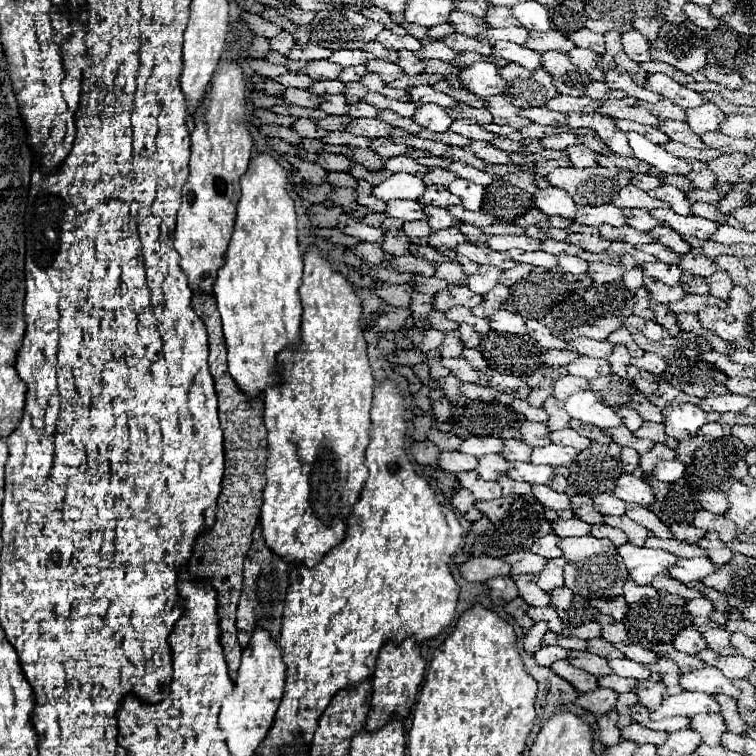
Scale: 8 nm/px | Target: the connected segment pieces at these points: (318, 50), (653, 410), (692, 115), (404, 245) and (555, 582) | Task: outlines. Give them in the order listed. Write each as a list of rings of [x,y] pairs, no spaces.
[[[305,44],[305,46],[297,46],[295,52],[289,52],[291,60],[321,60],[321,58],[329,58],[333,54],[333,50],[321,46],[321,44]]]
[[[643,394],[643,408],[641,410],[637,410],[639,414],[641,414],[641,418],[643,420],[647,420],[647,422],[665,422],[665,418],[663,418],[663,414],[661,414],[661,410],[657,408],[657,406],[653,406],[653,404],[649,404],[649,400],[647,400],[647,396]]]
[[[703,104],[697,108],[687,110],[687,124],[691,126],[691,130],[695,134],[705,134],[711,130],[719,130],[721,124],[725,122],[725,114],[721,108],[717,108],[715,104]]]
[[[387,230],[381,246],[383,246],[383,250],[387,250],[393,256],[403,256],[403,254],[409,254],[411,242],[405,236],[405,232],[401,232],[401,230],[399,232],[397,230]]]
[[[553,558],[549,560],[549,564],[543,568],[543,572],[539,574],[539,580],[537,580],[537,586],[551,592],[553,588],[559,588],[565,584],[565,578],[563,578],[563,568],[565,568],[567,560],[565,558]]]

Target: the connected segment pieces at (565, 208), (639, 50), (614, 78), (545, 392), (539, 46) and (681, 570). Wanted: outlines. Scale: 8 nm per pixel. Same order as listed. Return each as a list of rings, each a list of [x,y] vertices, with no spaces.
[[[547,186],[535,192],[535,206],[539,210],[543,210],[545,214],[553,216],[565,216],[565,218],[573,218],[577,214],[577,204],[573,204],[573,198],[563,192],[563,188],[555,188],[555,186]]]
[[[631,30],[631,32],[625,32],[621,36],[621,42],[623,42],[623,50],[627,52],[627,56],[635,62],[647,62],[649,60],[649,40],[637,32],[637,30]]]
[[[613,68],[607,72],[607,78],[605,78],[605,84],[611,88],[611,90],[625,90],[629,96],[635,96],[643,102],[659,102],[661,98],[655,94],[655,92],[649,92],[647,88],[643,88],[641,84],[637,84],[633,80],[633,76],[621,68]]]
[[[533,388],[526,400],[531,406],[539,408],[552,393],[551,388]]]
[[[547,30],[547,32],[531,32],[529,42],[525,44],[527,48],[533,48],[537,52],[547,52],[547,50],[561,50],[569,52],[575,48],[575,44],[559,30]]]
[[[681,558],[679,564],[669,568],[669,574],[671,578],[677,578],[681,582],[693,582],[693,580],[703,580],[717,568],[719,566],[711,558]]]

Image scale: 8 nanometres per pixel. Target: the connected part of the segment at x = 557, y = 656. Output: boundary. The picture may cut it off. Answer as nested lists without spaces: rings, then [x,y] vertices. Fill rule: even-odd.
[[[545,646],[535,652],[535,660],[541,666],[551,666],[555,660],[563,660],[567,654],[569,654],[569,650],[561,648],[561,646]]]

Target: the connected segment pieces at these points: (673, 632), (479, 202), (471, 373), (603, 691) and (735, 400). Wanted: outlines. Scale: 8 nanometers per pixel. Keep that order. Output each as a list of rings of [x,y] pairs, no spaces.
[[[657,590],[657,596],[653,596],[653,598],[629,604],[629,612],[627,612],[623,624],[627,626],[631,640],[635,640],[647,648],[653,648],[655,644],[671,642],[673,636],[677,636],[677,632],[681,632],[693,624],[693,618],[687,610],[687,600],[683,600],[681,596],[673,596],[665,590]]]
[[[453,180],[447,190],[455,196],[459,196],[463,200],[463,206],[469,208],[469,210],[481,210],[483,208],[483,200],[485,200],[485,188],[483,186],[477,186],[469,180]]]
[[[441,358],[441,364],[445,366],[445,368],[449,368],[451,370],[451,374],[455,374],[459,380],[463,380],[463,382],[479,382],[479,378],[481,378],[481,372],[477,370],[477,368],[473,368],[465,358]]]
[[[597,688],[593,692],[585,692],[575,700],[577,706],[583,706],[585,710],[603,716],[607,712],[611,712],[617,704],[617,692],[613,692],[611,688]]]
[[[725,394],[719,396],[719,400],[703,400],[701,408],[705,412],[743,412],[749,404],[749,398],[737,396],[737,394]]]

